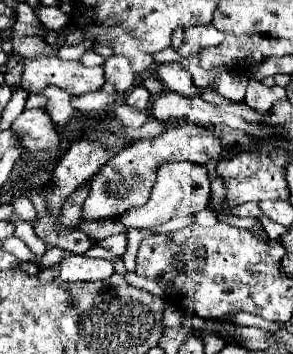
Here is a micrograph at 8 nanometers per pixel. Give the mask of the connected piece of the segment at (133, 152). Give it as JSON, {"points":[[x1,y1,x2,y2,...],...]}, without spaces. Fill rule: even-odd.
{"points":[[193,123,167,129,163,135,153,139,135,141,133,145,125,147,119,155,115,155,99,173,93,175,89,197,83,203,83,219,85,221,119,219,131,207,141,207,147,203,149,191,155,183,155,173,161,165,171,161,207,163,211,159,217,159,219,153,221,153,221,141,215,137,215,133]]}

